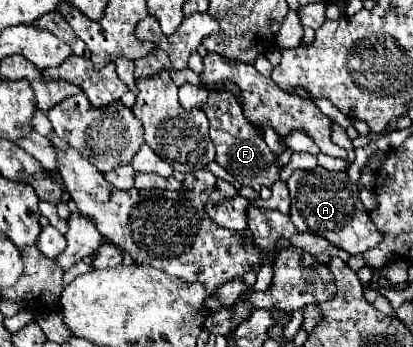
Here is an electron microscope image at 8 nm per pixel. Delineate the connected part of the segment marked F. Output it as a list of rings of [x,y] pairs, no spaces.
[[[212,91],[208,101],[202,105],[202,111],[208,111],[210,137],[216,145],[216,163],[222,165],[242,187],[250,187],[260,193],[262,187],[272,187],[272,183],[280,179],[278,157],[268,149],[258,129],[248,123],[234,95],[228,91]]]

